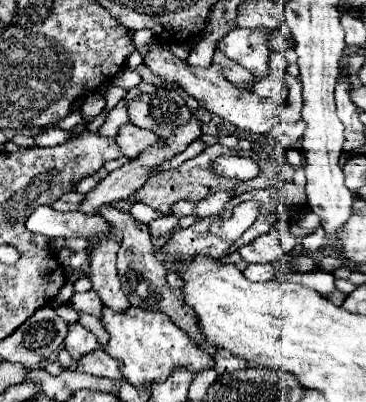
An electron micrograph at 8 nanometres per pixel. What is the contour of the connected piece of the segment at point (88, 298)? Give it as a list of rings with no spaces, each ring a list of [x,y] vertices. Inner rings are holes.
[[[90,289],[86,293],[78,293],[76,291],[70,301],[72,301],[72,305],[74,305],[76,311],[84,311],[84,313],[90,313],[90,315],[94,315],[94,317],[100,319],[100,311],[102,311],[104,305],[98,299],[98,293],[94,289]]]

